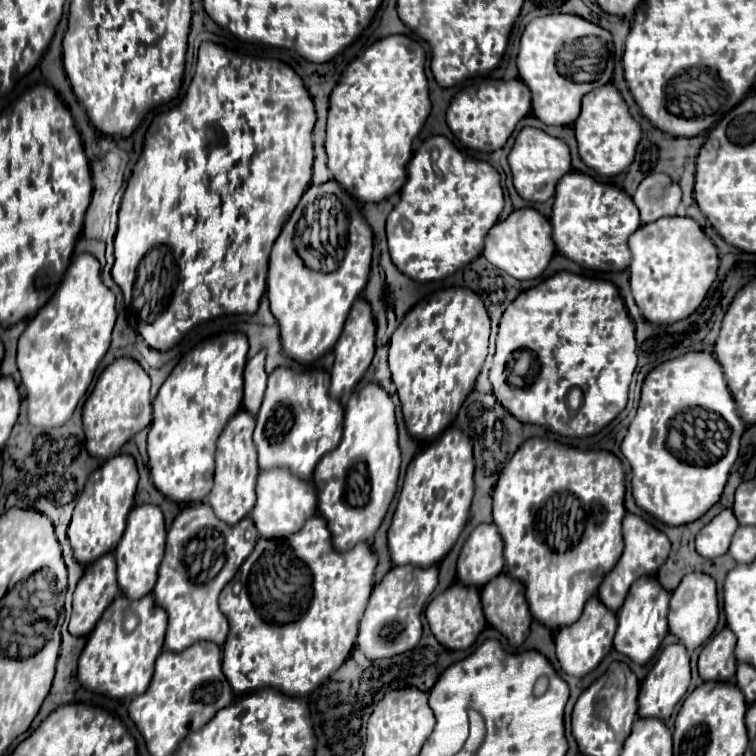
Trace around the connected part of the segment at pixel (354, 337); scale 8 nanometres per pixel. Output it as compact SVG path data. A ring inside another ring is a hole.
M359 297L353 303L353 307L349 311L349 317L345 321L343 333L341 333L337 345L335 345L335 365L333 365L333 371L331 371L329 395L339 399L341 395L349 393L359 383L359 379L363 377L367 367L371 365L373 355L375 355L375 321L373 321L369 303L363 297Z

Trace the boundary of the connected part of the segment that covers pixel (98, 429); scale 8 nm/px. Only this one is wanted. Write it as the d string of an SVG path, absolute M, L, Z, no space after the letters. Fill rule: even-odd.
M127 357L115 359L99 375L91 395L83 405L83 429L87 439L87 451L91 451L91 457L99 459L115 457L119 449L149 423L151 423L149 375L133 359Z

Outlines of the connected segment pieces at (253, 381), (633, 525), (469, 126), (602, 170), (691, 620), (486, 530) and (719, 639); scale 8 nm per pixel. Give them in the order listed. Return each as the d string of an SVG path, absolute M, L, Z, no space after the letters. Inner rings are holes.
M259 351L253 359L247 361L245 367L245 397L243 397L243 407L247 413L257 415L263 393L267 385L267 373L265 373L265 351Z
M627 513L625 519L623 519L623 539L625 539L623 555L617 561L617 565L605 575L605 579L603 579L601 587L599 587L599 599L613 613L617 613L619 607L623 605L623 601L627 597L627 591L633 585L633 581L639 579L639 577L643 577L643 575L649 575L649 577L657 575L659 567L667 561L667 555L671 551L671 543L669 543L669 539L667 539L665 533L657 531L651 523L647 523L641 517L631 515L631 513Z
M483 79L479 83L461 89L453 97L447 109L447 125L465 149L493 153L507 143L511 133L515 131L515 125L529 113L531 113L531 91L521 79L513 81Z
M609 83L593 89L583 97L581 115L575 121L575 137L579 143L579 155L583 163L599 175L615 177L619 173L625 173L631 165L631 159L635 157L641 139L641 127L631 117L627 103L619 95L619 91Z
M689 573L683 577L679 587L671 595L669 605L669 633L679 637L679 641L687 647L689 653L693 653L699 645L703 645L715 631L719 619L719 603L715 593L715 581L713 577L705 573Z
M495 523L479 525L465 541L457 561L457 581L481 589L505 567L503 539Z
M725 627L703 647L699 655L699 677L703 681L729 681L735 677L735 641L733 631Z

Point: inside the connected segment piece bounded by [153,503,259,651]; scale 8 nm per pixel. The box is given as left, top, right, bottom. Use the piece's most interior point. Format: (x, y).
(194, 571)

